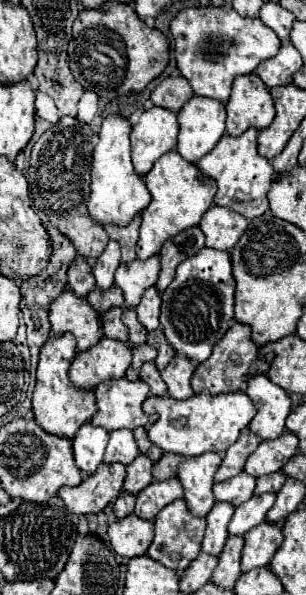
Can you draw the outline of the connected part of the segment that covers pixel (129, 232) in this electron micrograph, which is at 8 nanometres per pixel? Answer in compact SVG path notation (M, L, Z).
M135 215L135 219L129 221L129 225L125 227L115 227L115 225L107 225L105 231L111 239L115 239L121 245L121 261L129 263L135 259L135 247L137 247L137 237L139 237L139 223L141 217Z

